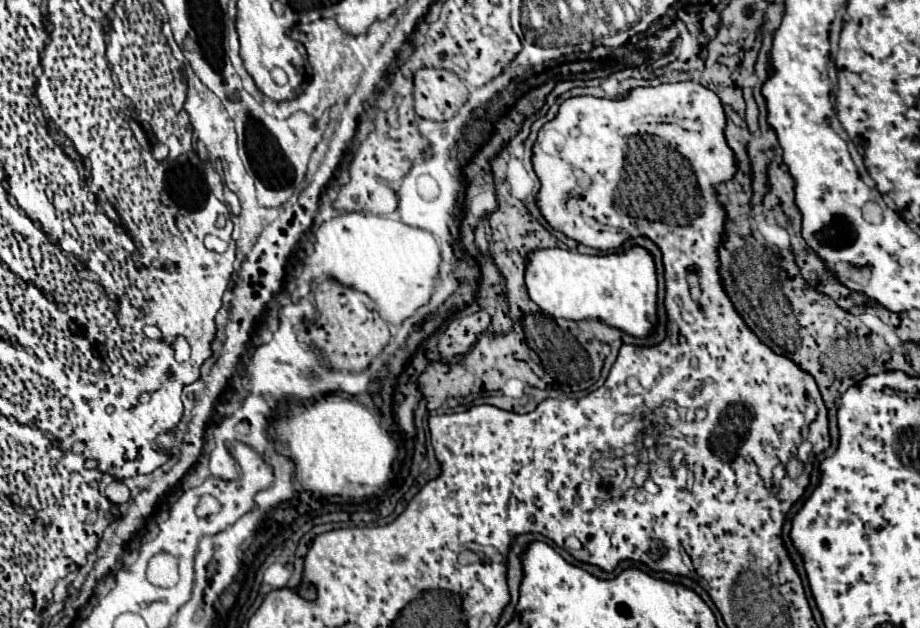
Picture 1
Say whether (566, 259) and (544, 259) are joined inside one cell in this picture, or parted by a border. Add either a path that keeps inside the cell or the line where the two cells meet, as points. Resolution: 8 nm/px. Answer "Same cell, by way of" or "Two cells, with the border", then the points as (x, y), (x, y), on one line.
Same cell, by way of (555, 263)

